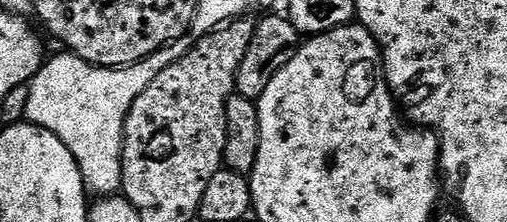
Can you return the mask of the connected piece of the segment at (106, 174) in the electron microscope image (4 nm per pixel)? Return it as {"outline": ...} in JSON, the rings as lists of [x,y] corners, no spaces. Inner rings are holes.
{"outline":[[[186,36],[162,46],[138,63],[114,69],[92,65],[74,53],[60,51],[57,57],[49,56],[33,75],[28,85],[30,99],[26,102],[26,118],[66,143],[82,171],[85,186],[93,194],[119,194],[122,189],[124,124],[130,107],[134,107],[134,99],[138,99],[138,95],[142,95],[142,91],[146,91],[170,63],[182,59],[193,44],[193,38]]]}

